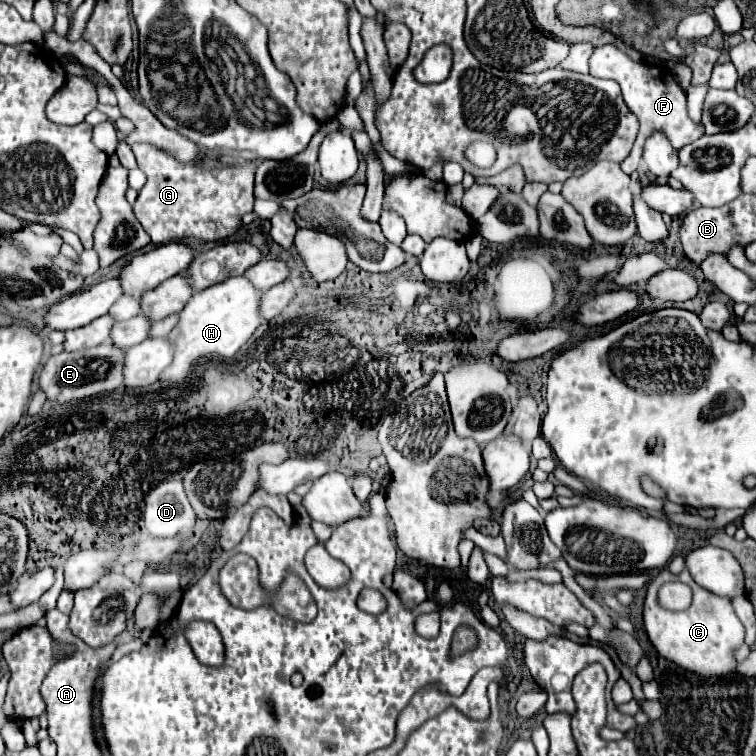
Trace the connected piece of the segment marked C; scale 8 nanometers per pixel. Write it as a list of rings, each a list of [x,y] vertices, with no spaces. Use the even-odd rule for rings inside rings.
[[[662,570],[648,586],[646,602],[644,602],[644,628],[648,632],[648,638],[652,640],[654,648],[660,656],[672,660],[674,664],[682,666],[684,670],[698,672],[702,676],[724,676],[736,668],[736,650],[744,644],[744,626],[738,620],[738,616],[732,610],[732,604],[728,598],[720,598],[702,586],[698,586],[690,572],[684,570],[682,574],[674,576],[668,570]],[[666,582],[684,582],[692,588],[694,600],[688,610],[676,612],[666,610],[658,602],[658,590]]]

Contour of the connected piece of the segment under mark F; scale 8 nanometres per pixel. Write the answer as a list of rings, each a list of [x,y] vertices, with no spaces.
[[[604,44],[604,46],[596,48],[594,54],[592,54],[592,58],[590,58],[590,74],[592,76],[598,76],[598,78],[616,80],[620,84],[620,88],[622,88],[622,96],[626,100],[626,106],[636,114],[636,118],[640,122],[640,130],[638,130],[636,142],[632,146],[632,152],[620,164],[626,174],[632,174],[634,170],[638,170],[644,140],[648,138],[648,134],[652,130],[662,130],[668,136],[668,140],[672,142],[672,146],[676,150],[680,150],[682,146],[698,140],[704,134],[702,122],[696,124],[688,116],[688,110],[686,110],[686,94],[684,94],[684,90],[680,88],[680,84],[676,82],[676,78],[674,78],[674,74],[670,70],[656,68],[654,66],[654,74],[652,74],[652,66],[650,64],[640,64],[640,62],[632,60],[616,44]]]

